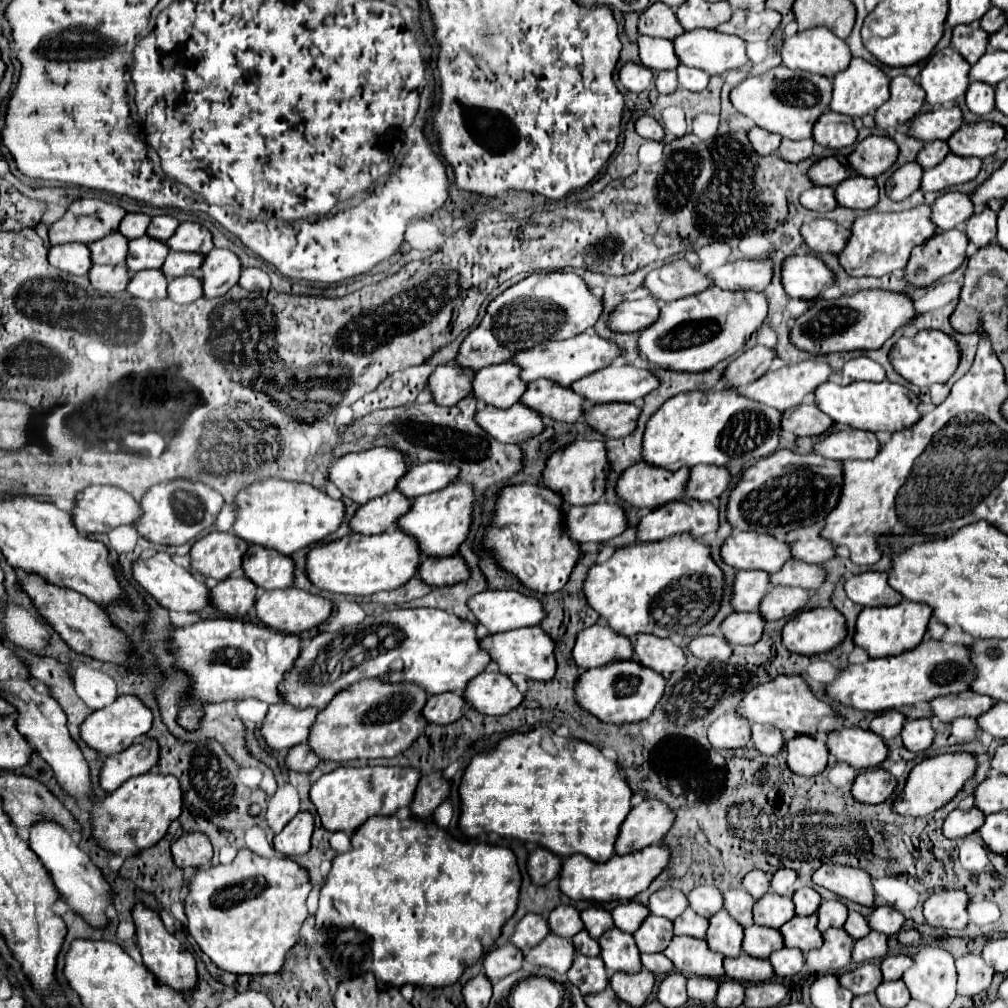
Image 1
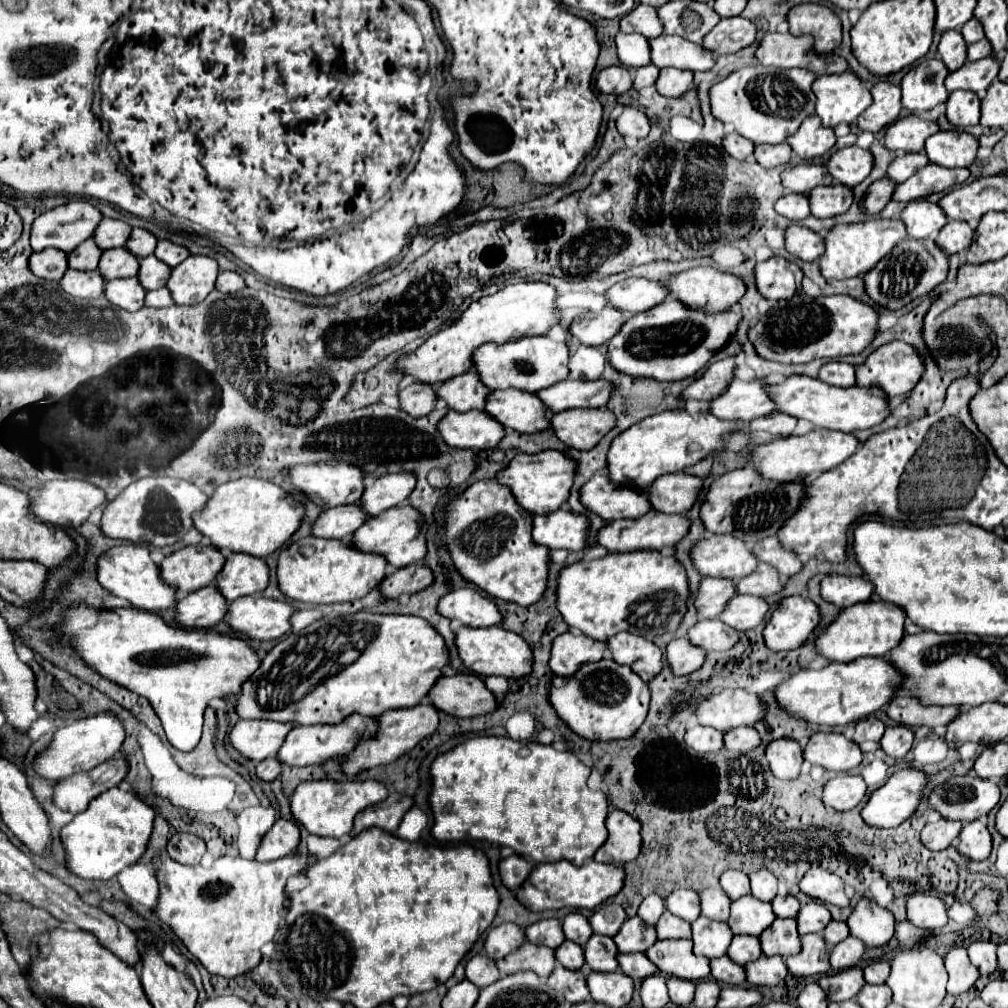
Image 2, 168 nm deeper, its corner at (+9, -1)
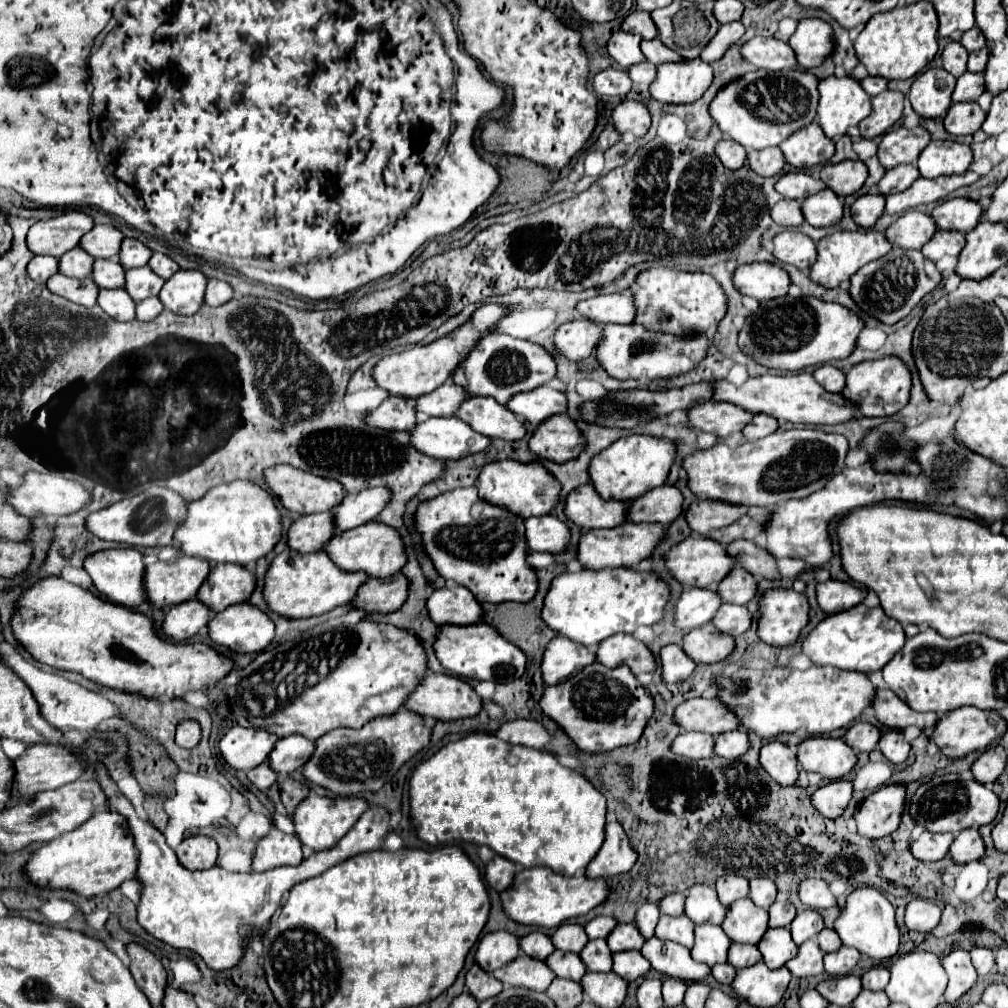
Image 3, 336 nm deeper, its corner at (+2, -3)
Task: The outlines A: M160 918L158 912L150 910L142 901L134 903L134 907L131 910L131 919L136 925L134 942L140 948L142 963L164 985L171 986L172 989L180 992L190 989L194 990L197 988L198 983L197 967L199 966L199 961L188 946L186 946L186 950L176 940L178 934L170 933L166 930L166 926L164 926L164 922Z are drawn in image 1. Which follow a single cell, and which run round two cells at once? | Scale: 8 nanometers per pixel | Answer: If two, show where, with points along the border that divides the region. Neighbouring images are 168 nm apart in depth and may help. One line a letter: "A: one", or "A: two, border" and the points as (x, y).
A: one

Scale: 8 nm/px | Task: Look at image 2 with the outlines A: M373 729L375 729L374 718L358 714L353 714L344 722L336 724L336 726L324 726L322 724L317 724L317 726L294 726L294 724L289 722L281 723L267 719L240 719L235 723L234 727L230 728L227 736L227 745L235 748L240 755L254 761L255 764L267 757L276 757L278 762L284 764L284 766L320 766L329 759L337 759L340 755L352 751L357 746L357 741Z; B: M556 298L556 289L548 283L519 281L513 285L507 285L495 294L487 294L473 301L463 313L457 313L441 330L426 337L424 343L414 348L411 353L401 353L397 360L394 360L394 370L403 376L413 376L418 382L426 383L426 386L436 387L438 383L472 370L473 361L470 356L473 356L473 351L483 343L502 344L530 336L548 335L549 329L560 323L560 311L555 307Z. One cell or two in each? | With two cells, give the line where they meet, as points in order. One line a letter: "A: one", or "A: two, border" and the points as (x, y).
A: two, border (294, 726), (285, 736), (276, 752), (276, 756)
B: one

